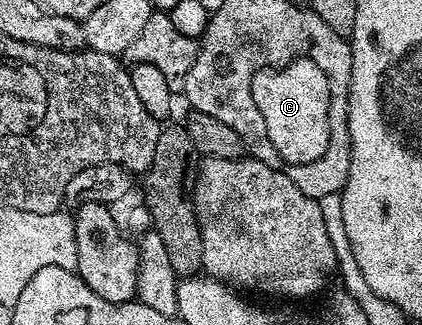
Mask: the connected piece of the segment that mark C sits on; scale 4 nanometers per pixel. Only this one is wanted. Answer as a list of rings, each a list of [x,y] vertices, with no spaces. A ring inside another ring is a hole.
[[[297,62],[279,72],[264,72],[254,82],[257,106],[265,113],[274,144],[289,161],[313,161],[324,155],[327,134],[330,132],[330,88],[328,81],[314,65]]]

